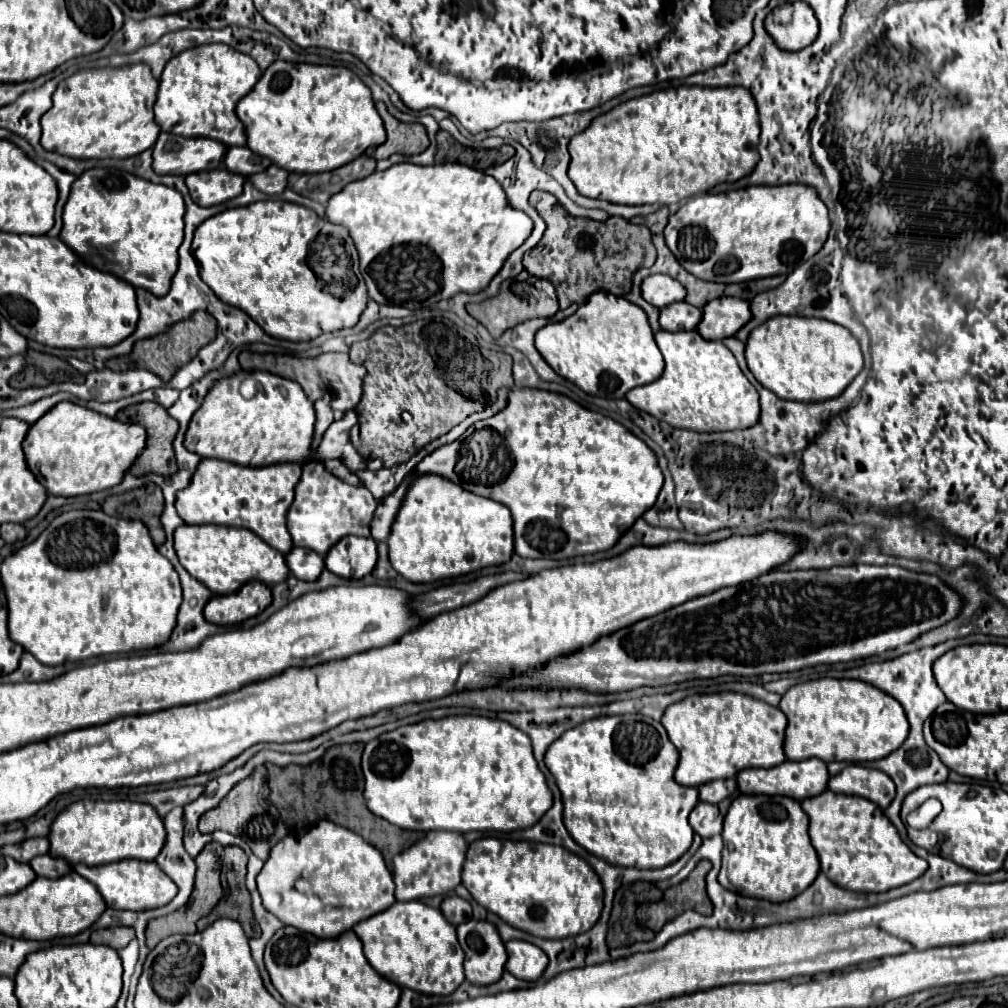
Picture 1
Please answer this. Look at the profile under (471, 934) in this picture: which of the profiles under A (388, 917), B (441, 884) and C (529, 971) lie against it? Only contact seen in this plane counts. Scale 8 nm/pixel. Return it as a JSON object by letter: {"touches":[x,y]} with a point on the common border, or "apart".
{"A":{"touches":[462,951]},"B":"apart","C":{"touches":[507,955]}}

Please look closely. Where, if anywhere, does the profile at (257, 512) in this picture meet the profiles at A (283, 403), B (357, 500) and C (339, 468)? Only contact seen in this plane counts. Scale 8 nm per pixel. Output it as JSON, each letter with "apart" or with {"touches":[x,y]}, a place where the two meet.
{"A":{"touches":[250,466]},"B":{"touches":[290,506]},"C":"apart"}

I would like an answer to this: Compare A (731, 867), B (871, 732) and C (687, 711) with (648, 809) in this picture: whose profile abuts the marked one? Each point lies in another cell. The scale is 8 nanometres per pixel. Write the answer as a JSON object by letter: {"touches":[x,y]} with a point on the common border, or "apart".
{"A":"apart","B":"apart","C":{"touches":[678,758]}}

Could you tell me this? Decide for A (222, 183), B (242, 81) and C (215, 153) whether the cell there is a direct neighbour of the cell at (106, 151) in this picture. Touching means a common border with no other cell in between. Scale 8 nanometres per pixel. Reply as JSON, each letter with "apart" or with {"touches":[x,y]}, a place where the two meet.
{"A":"apart","B":{"touches":[153,107]},"C":{"touches":[156,139]}}

